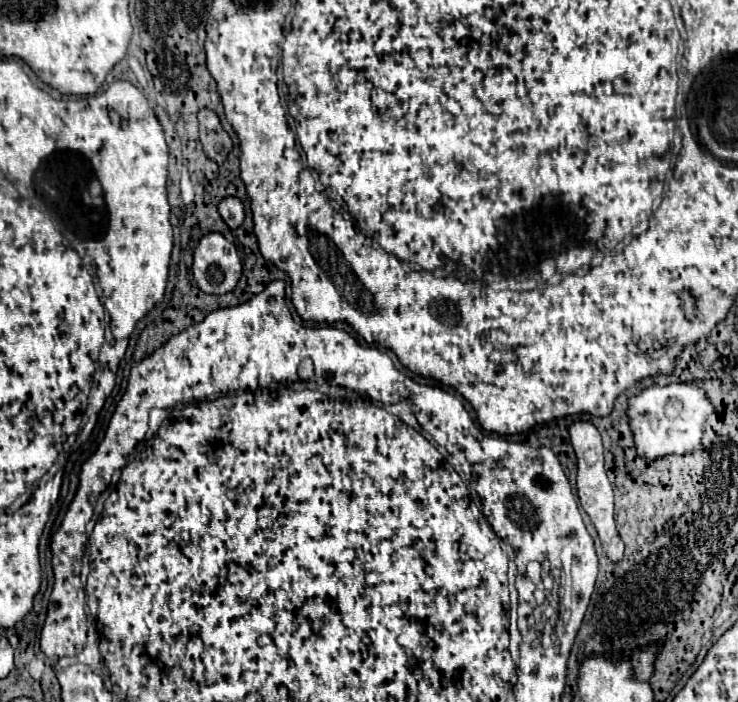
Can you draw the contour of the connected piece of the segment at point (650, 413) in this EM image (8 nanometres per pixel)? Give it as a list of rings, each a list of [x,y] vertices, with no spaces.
[[[699,380],[677,382],[667,386],[653,384],[649,388],[643,388],[637,396],[629,398],[627,406],[629,426],[633,430],[637,454],[647,460],[655,460],[669,454],[691,454],[701,446],[705,420],[713,412],[715,406],[707,400]]]

